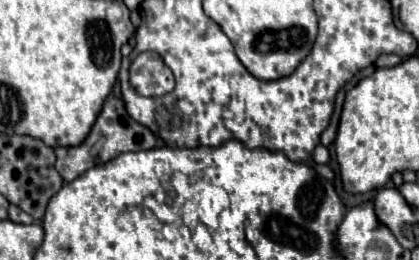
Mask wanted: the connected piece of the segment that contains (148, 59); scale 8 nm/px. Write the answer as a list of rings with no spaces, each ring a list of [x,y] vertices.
[[[143,52],[133,60],[131,82],[141,96],[163,96],[175,86],[171,70],[155,52]]]

